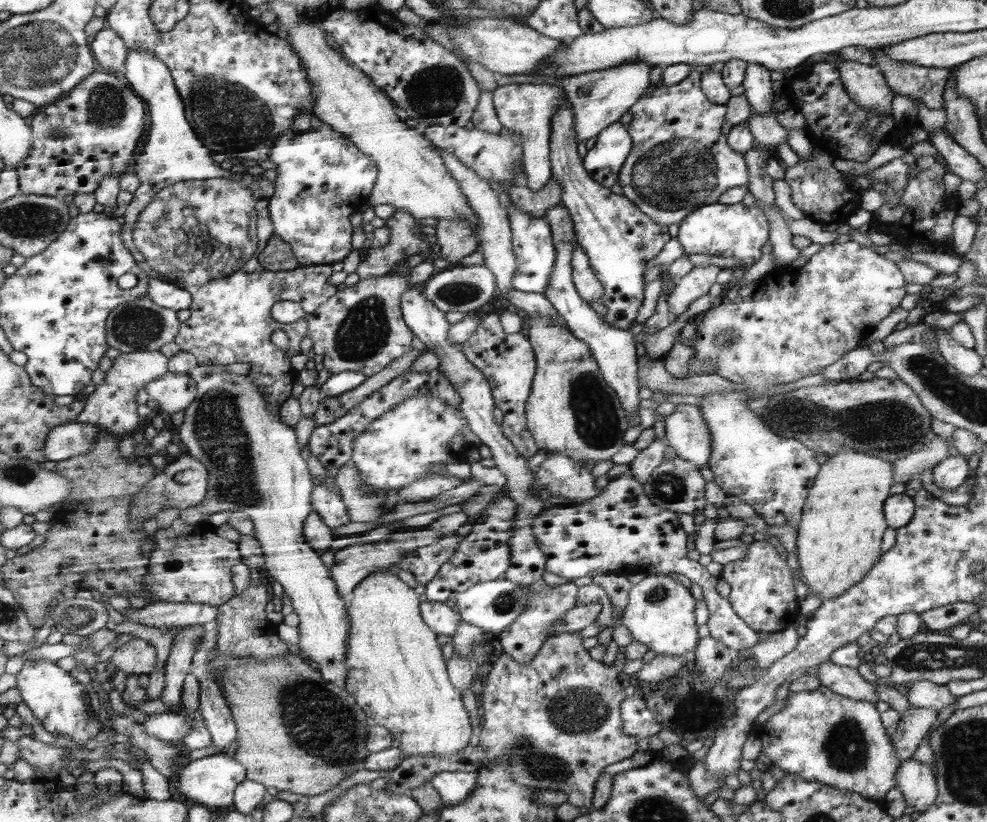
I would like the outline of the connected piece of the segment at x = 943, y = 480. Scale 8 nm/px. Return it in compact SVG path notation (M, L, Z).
M948 456L934 468L934 481L939 489L954 490L965 484L971 474L966 456Z

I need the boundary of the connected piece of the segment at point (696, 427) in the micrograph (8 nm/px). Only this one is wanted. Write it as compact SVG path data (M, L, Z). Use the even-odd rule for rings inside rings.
M692 404L676 405L674 412L665 417L664 426L667 446L672 446L678 457L700 466L706 466L710 462L712 435L700 408Z

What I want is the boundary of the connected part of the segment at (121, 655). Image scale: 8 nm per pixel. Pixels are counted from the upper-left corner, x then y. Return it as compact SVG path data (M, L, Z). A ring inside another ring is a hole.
M132 636L109 661L118 668L118 674L151 674L155 672L156 652L144 639Z

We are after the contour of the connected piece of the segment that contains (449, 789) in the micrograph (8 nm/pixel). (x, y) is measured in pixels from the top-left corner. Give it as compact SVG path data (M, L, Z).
M438 772L432 775L431 783L440 793L444 804L450 806L467 799L474 788L478 772Z

